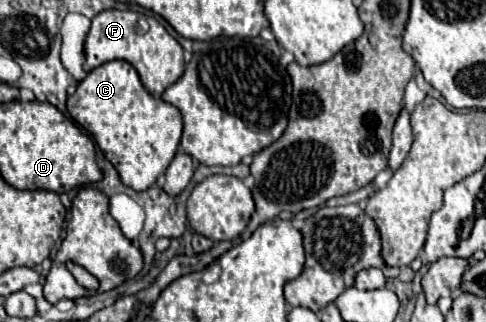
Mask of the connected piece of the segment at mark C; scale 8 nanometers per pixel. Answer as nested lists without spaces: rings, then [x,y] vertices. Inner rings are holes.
[[[110,60],[94,70],[90,70],[88,76],[78,84],[76,92],[72,96],[68,96],[66,106],[68,106],[68,114],[74,118],[74,122],[78,122],[86,132],[90,132],[94,136],[98,148],[118,170],[124,186],[130,186],[136,192],[142,192],[156,184],[158,176],[166,172],[166,168],[172,162],[176,148],[180,144],[180,136],[182,136],[180,110],[160,98],[154,98],[142,86],[136,68],[126,60]]]

